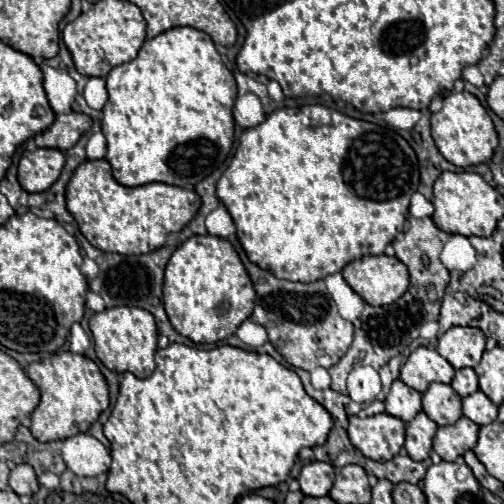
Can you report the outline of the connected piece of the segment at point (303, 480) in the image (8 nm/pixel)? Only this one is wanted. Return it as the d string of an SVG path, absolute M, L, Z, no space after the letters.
M310 461L300 471L300 489L310 497L324 497L334 483L334 467L330 463Z

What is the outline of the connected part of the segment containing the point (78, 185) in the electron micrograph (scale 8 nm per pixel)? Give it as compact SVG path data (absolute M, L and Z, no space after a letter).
M106 159L98 161L84 161L74 171L68 187L66 187L66 207L74 215L78 229L82 235L98 249L108 253L122 253L122 255L142 255L160 249L166 243L170 233L182 231L196 211L200 209L200 195L190 189L182 189L168 183L148 183L140 187L124 187L112 177L112 167Z

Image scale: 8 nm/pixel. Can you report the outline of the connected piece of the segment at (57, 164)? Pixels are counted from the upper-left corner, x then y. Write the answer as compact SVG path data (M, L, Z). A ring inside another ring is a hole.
M34 149L24 153L18 165L18 181L30 193L46 191L64 167L64 153L60 149Z

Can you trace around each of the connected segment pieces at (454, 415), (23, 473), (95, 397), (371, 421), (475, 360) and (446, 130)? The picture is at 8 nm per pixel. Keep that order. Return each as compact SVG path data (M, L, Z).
M432 383L422 395L424 413L438 425L452 425L462 417L462 399L450 385Z
M22 463L10 471L10 487L18 495L34 495L40 485L32 467L28 467L28 463Z
M70 351L54 353L42 361L34 361L26 367L26 375L38 385L40 389L40 403L32 413L32 435L46 443L68 439L72 435L88 431L88 427L98 419L98 415L108 407L108 383L98 369L98 365L84 357Z
M388 413L372 417L350 417L348 437L356 449L374 461L390 461L404 445L404 421Z
M450 327L438 339L438 353L454 367L476 367L484 353L486 337L478 327Z
M470 91L450 93L444 97L442 109L438 113L432 113L432 137L444 159L458 167L488 163L494 149L498 147L498 135L488 111Z

